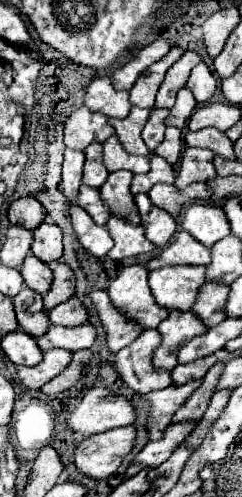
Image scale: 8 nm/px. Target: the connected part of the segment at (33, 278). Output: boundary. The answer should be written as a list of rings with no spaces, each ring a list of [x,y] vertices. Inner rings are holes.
[[[29,253],[27,257],[25,257],[25,261],[23,261],[23,265],[19,267],[19,271],[21,271],[21,275],[23,275],[23,279],[25,279],[25,285],[29,287],[29,289],[33,289],[33,291],[37,291],[37,293],[45,293],[47,289],[49,289],[49,285],[51,285],[51,269],[43,263],[43,261],[39,261],[33,253]]]

